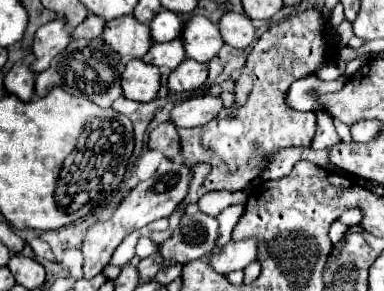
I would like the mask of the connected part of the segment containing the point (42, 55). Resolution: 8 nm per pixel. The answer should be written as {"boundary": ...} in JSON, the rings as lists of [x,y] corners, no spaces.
{"boundary":[[[54,19],[54,21],[42,25],[36,31],[34,45],[32,45],[32,51],[36,55],[36,61],[32,63],[32,71],[42,73],[44,69],[48,69],[50,61],[60,51],[64,51],[64,47],[68,47],[70,41],[72,41],[72,37],[70,37],[70,31],[68,31],[64,19]]]}

